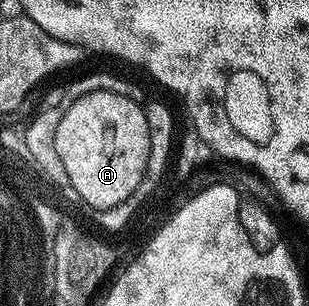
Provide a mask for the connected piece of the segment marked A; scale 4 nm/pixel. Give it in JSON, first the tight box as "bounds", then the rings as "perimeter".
{"bounds":[57,93,151,211],"perimeter":[[[93,93],[93,97],[85,97],[69,109],[69,117],[57,129],[57,153],[69,169],[69,177],[73,177],[71,187],[78,192],[81,205],[90,205],[96,211],[113,208],[139,187],[151,147],[151,141],[145,141],[146,128],[137,108],[125,97],[113,97],[113,93]]]}

